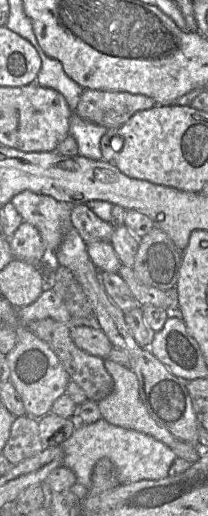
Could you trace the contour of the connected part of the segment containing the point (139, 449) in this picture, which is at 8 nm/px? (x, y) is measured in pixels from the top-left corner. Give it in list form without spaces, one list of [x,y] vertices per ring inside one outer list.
[[[102,418],[92,424],[77,424],[73,434],[59,446],[64,452],[63,466],[75,473],[77,478],[75,489],[79,491],[88,491],[92,483],[94,466],[101,458],[111,460],[120,484],[166,478],[170,466],[177,458],[167,445],[152,436],[110,424]]]

